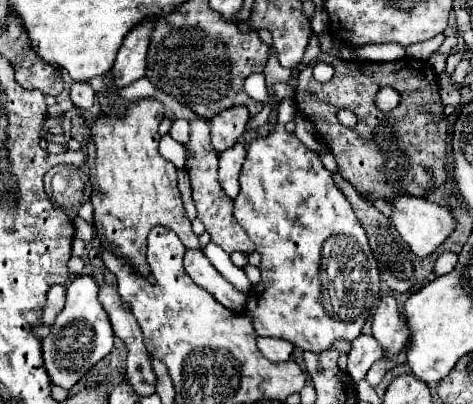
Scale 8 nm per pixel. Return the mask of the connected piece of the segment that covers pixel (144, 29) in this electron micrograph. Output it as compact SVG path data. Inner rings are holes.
M147 20L143 24L139 24L137 28L133 28L123 46L119 48L115 66L111 70L113 82L117 88L125 88L129 84L133 84L135 80L145 76L145 58L147 58L147 44L149 44L149 34L155 22Z

